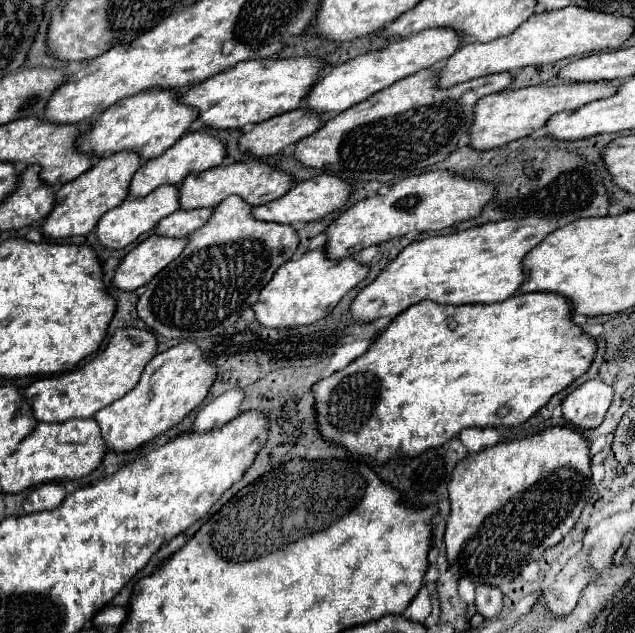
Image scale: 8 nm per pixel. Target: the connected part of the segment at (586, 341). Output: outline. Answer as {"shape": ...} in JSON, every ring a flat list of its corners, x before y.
{"shape":[[523,293,523,295,515,295,501,303,493,303,493,305,437,305,435,301,421,301,413,307,409,307,407,311,403,311,401,315,397,315,397,319,379,335,379,339,369,347,369,351,365,355,355,359,343,371,337,371,335,375,321,379,313,387,313,393,317,399,315,407,317,407,319,429,321,429,323,437,327,437,329,441,341,443,343,447,347,447,353,453,369,455,369,457,377,459,379,463,385,463,385,461,397,459,397,457,417,457,425,449,443,445,445,441,449,441,453,435,459,435,461,429,467,429,467,427,487,427,487,425,489,427,501,427,501,425,515,427,515,425,525,423,543,405,547,405,547,401,553,395,567,389,577,377,581,377,589,371,595,351,597,351,595,339,571,321,569,303,563,297,557,297,557,293]]}

